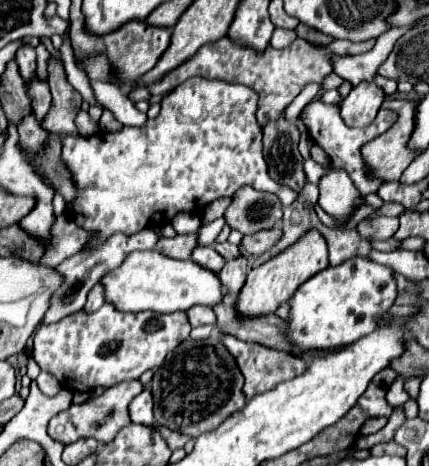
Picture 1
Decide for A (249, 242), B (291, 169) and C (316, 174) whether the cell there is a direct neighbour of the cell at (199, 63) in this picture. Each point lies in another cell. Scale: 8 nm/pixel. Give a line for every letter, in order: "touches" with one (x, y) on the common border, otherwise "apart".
A: apart
B: touches (272, 119)
C: apart

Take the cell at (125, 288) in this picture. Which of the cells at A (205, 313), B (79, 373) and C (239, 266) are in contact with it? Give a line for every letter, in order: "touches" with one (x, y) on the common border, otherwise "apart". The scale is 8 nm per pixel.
A: touches (198, 305)
B: touches (142, 311)
C: touches (223, 283)

